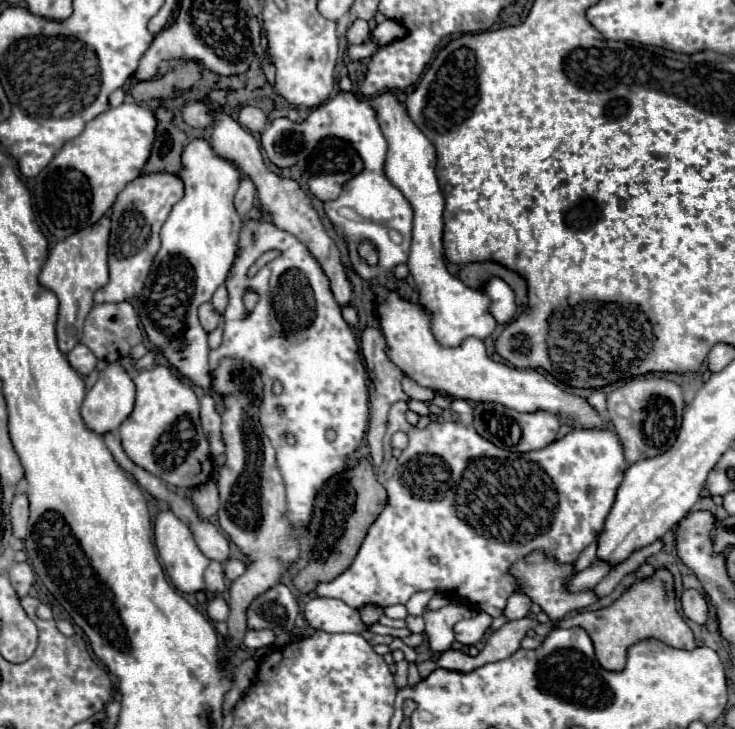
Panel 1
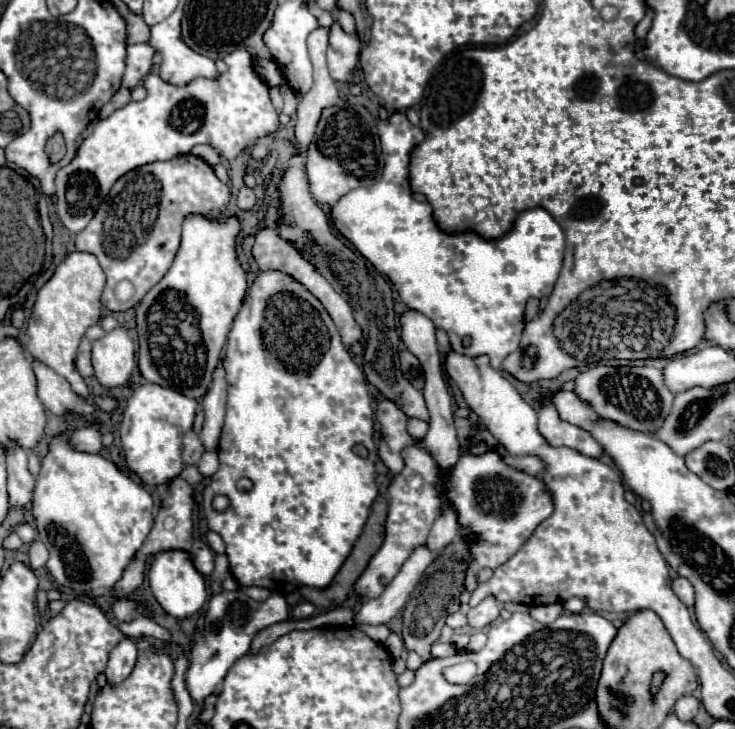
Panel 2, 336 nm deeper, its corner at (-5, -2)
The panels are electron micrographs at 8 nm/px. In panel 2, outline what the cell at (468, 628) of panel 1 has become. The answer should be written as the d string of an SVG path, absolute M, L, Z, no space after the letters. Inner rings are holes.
M490 595L486 599L480 601L480 605L472 607L468 611L468 623L476 629L484 629L486 625L490 625L492 621L496 621L500 615L500 603Z

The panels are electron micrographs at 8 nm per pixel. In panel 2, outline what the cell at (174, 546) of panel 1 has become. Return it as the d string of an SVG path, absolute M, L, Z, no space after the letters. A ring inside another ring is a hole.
M164 551L158 553L152 561L152 567L148 571L148 581L150 589L156 597L156 601L162 605L162 609L178 619L184 617L194 617L202 611L206 603L206 581L204 577L196 571L190 555L186 551Z

